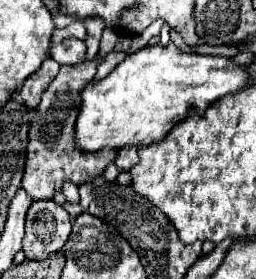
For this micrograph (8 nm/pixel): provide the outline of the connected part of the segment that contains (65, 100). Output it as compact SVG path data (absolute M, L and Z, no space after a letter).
M105 28L100 40L99 51L92 62L82 62L74 66L60 66L58 76L50 82L46 92L42 94L42 102L38 106L38 116L30 120L28 132L28 146L26 146L26 170L22 178L22 188L32 200L52 200L56 190L62 190L64 182L72 182L76 186L86 184L102 176L104 168L116 160L116 150L98 150L98 152L84 152L74 144L74 126L78 118L78 110L82 106L80 92L96 74L96 66L104 54L114 50L118 41L117 32Z

